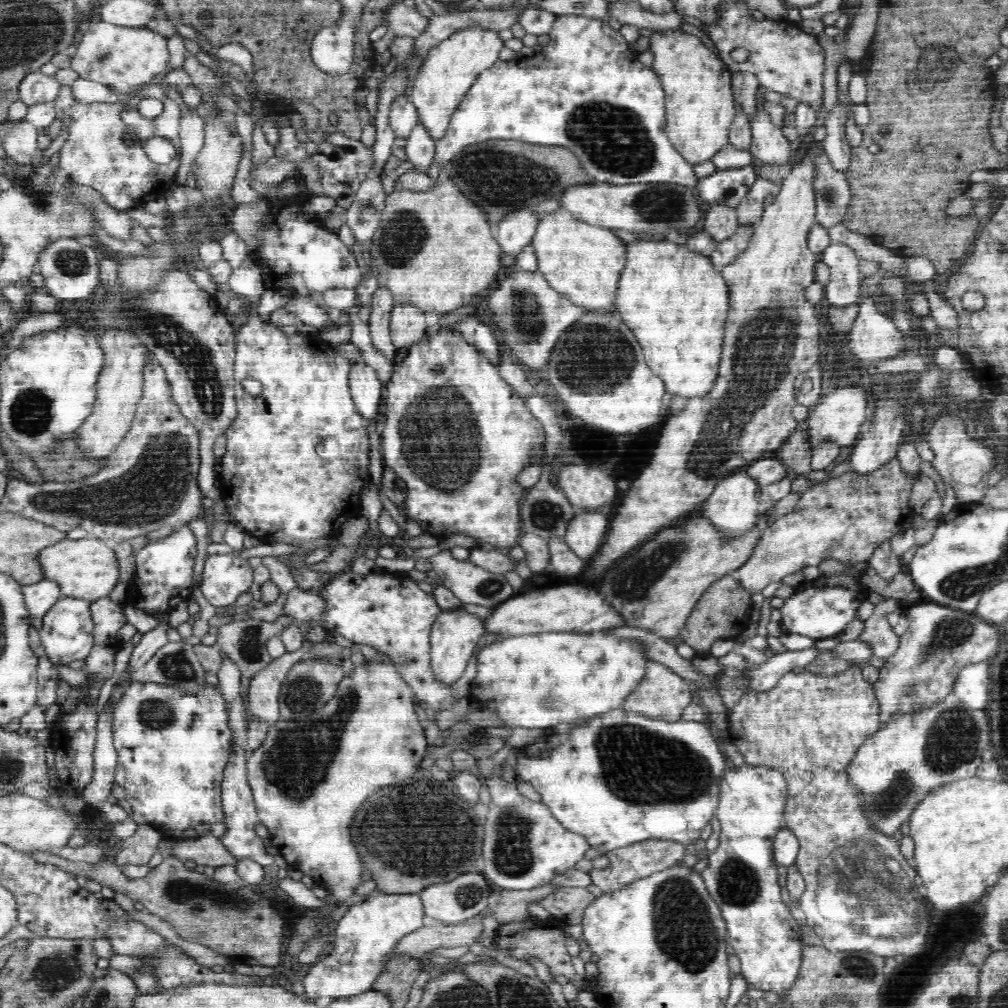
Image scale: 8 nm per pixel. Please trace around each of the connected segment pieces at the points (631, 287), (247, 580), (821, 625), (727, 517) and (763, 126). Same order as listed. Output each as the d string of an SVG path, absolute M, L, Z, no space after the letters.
M666 239L664 241L636 242L626 248L625 267L622 269L616 308L622 314L624 324L632 328L638 342L644 348L646 362L652 372L660 376L666 384L666 390L674 396L686 399L704 398L714 387L718 376L720 348L724 340L726 312L728 312L729 290L721 271L716 271L707 256L694 254L686 246L680 246Z
M234 554L210 555L205 560L200 589L216 608L233 604L252 586L254 568L248 559Z
M866 561L845 565L849 568L847 572L836 573L833 575L820 575L819 578L816 578L814 583L816 583L818 589L809 588L800 592L796 591L792 596L785 600L783 606L779 608L782 613L782 633L803 634L804 636L810 636L810 638L815 638L817 640L834 635L838 636L846 629L846 626L856 618L856 606L859 606L866 600L867 589L862 587L858 578L860 578L869 567L868 564L866 564Z
M734 472L720 479L707 499L707 515L730 537L746 533L762 509L756 497L757 480L748 472Z
M758 111L751 124L751 145L749 150L759 164L786 164L790 160L790 141L784 137L783 131L771 121L770 115Z

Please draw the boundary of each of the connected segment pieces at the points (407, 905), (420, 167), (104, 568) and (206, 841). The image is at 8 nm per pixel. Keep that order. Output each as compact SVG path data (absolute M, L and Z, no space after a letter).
M368 894L362 902L358 902L346 910L346 914L340 918L336 925L336 940L332 952L318 962L313 963L307 974L302 977L304 992L308 998L320 998L320 996L330 996L330 998L341 999L342 997L356 996L362 992L373 988L377 982L378 975L384 970L388 963L388 954L397 949L400 940L410 932L416 931L426 925L427 918L424 909L422 910L422 899L416 894Z
M420 120L414 130L410 132L404 148L407 160L414 166L413 170L426 173L428 165L432 164L434 160L435 140L430 137L428 130Z
M87 536L79 540L66 537L59 540L41 551L40 563L44 569L44 578L58 583L62 597L81 597L92 602L109 596L120 578L112 543L94 537Z
M211 834L202 836L200 840L192 840L192 842L177 840L172 846L171 856L175 856L183 863L191 860L198 865L213 868L236 865L236 857L224 847L220 838Z

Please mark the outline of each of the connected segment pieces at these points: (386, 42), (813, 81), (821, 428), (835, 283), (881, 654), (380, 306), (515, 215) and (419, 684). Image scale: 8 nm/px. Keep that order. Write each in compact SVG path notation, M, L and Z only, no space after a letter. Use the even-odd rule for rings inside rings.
M403 3L392 5L386 12L385 17L387 32L381 40L371 42L371 50L375 53L388 50L390 43L396 37L409 36L416 38L428 28L429 24L430 19L420 14L415 7L408 7Z
M734 3L721 12L721 20L716 26L708 27L702 23L704 32L711 38L718 49L719 58L733 72L744 71L756 75L759 86L764 90L773 90L781 95L795 98L800 103L807 103L819 114L824 104L824 48L818 43L816 35L808 34L798 28L790 28L789 20L758 21L751 15L746 3ZM746 48L749 57L744 63L737 63L730 57L732 50Z
M838 386L837 389L830 390L821 398L821 402L812 408L810 416L807 418L808 441L812 449L820 441L833 441L841 447L854 446L857 436L861 432L861 426L866 422L868 400L866 391L863 388L848 386L847 388Z
M831 242L820 253L819 260L831 268L831 277L825 286L826 300L838 308L858 303L862 276L859 271L861 258L856 251L848 245Z
M884 597L883 601L875 604L872 616L864 621L865 628L858 639L872 646L872 656L876 658L886 659L900 646L900 636L893 631L886 616L890 612L898 611L898 607L897 601Z
M377 287L373 294L371 315L367 324L373 347L384 354L388 361L393 361L400 356L400 351L391 342L390 333L391 312L395 302L390 290Z
M531 208L512 209L506 214L493 229L493 237L501 245L502 252L516 258L517 254L520 254L527 244L531 244L539 219Z
M377 567L364 578L351 570L337 573L317 593L327 604L326 631L338 632L354 644L368 644L381 652L395 665L418 700L435 711L449 709L457 703L452 689L439 683L431 671L431 628L442 612L432 593L420 590L410 578L398 580Z

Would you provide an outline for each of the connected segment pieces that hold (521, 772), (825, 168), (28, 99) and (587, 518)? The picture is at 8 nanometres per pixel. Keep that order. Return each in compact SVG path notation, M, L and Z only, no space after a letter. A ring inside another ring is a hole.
M621 709L594 716L592 720L587 720L586 726L576 727L564 734L548 736L548 738L542 738L540 742L520 748L514 770L520 780L529 781L532 784L536 792L541 795L542 803L549 807L558 822L575 834L582 834L588 840L591 848L599 850L600 853L607 853L616 848L624 848L649 839L674 840L684 846L699 840L702 830L711 822L718 810L720 783L725 766L726 761L716 743L715 732L707 722L682 719L677 721L654 720L652 717L630 714Z
M819 148L813 157L817 167L813 186L815 217L820 226L832 228L845 219L848 205L851 203L851 186L843 172L832 168L823 150Z
M41 70L28 73L19 84L19 98L29 107L53 102L61 91L60 82Z
M575 510L574 518L566 528L565 541L581 559L592 558L602 546L608 532L611 513L602 511ZM610 514L610 516L606 516Z

